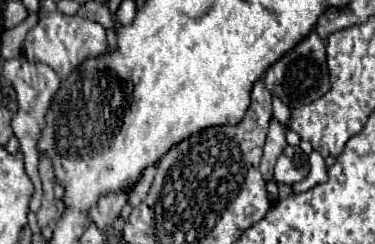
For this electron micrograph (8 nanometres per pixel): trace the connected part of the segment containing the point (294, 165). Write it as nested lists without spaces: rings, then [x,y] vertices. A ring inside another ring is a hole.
[[[285,146],[275,164],[275,180],[283,184],[301,182],[309,174],[307,154],[299,146]]]

